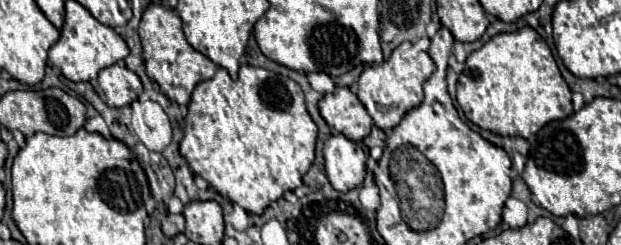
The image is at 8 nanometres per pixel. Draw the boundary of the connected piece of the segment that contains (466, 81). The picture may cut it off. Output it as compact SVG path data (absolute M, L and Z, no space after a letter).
M523 27L515 33L499 33L491 37L481 49L473 51L467 57L465 69L461 71L457 81L457 103L461 105L465 117L469 117L469 121L479 125L481 129L487 129L499 135L525 137L525 139L535 135L535 131L539 131L543 123L549 123L551 119L565 119L567 115L573 113L571 89L561 77L549 45L531 27Z

